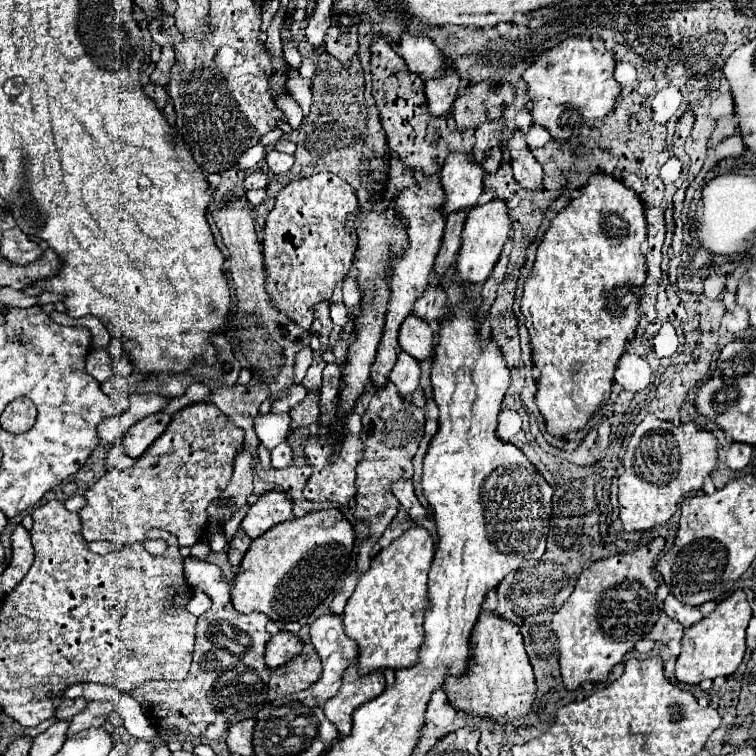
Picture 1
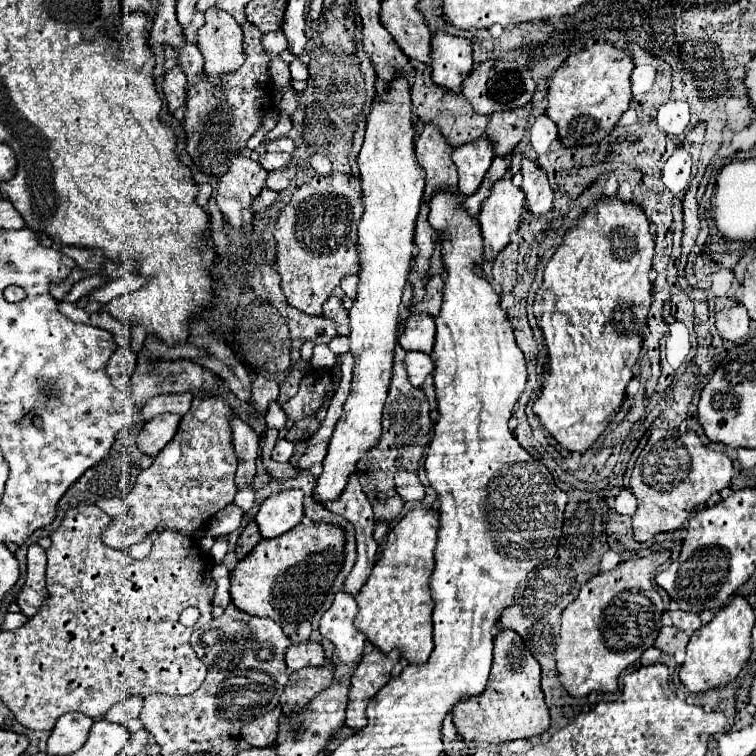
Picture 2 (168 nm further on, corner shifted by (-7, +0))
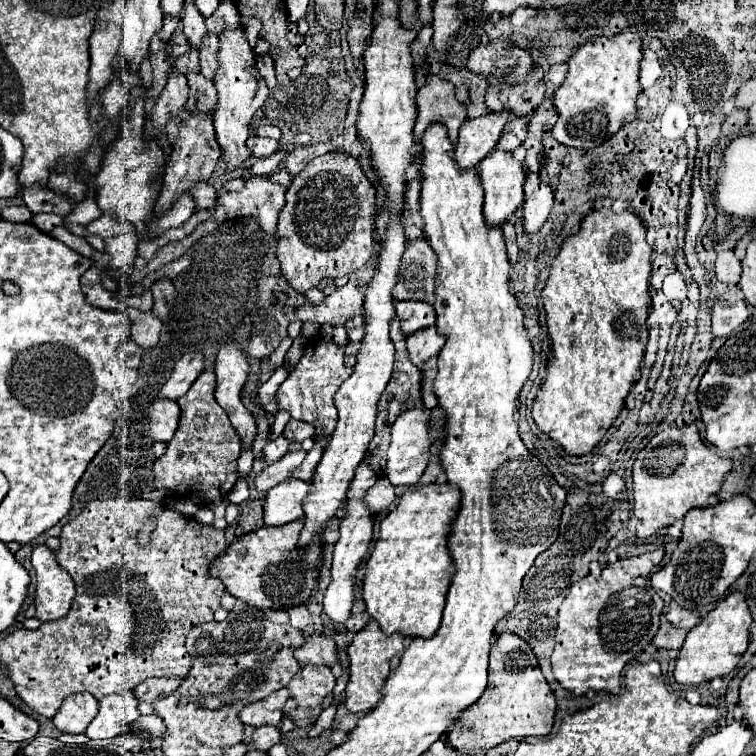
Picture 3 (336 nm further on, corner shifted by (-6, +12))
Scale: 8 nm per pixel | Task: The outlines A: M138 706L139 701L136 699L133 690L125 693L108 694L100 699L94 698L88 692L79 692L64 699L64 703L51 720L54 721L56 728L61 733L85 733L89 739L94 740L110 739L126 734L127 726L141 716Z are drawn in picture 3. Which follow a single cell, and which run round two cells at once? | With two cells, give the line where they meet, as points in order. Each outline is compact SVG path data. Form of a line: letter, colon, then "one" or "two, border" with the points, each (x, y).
A: two, border (99, 699), (95, 716), (85, 728), (85, 732)

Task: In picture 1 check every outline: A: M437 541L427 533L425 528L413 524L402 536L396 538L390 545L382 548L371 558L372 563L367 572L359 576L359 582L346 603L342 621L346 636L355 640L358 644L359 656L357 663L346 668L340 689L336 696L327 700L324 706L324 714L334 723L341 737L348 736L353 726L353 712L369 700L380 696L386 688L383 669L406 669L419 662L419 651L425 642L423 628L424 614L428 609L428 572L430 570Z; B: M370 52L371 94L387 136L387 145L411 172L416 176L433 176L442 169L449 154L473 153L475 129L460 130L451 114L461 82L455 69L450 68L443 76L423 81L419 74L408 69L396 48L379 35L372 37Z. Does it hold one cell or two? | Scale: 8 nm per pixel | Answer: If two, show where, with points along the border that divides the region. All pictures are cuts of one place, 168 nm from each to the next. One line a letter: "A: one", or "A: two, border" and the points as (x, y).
A: two, border (357, 663), (356, 665), (361, 673), (367, 673), (374, 669), (382, 670)
B: two, border (425, 81), (424, 92), (429, 112), (432, 115), (446, 115), (450, 113)

